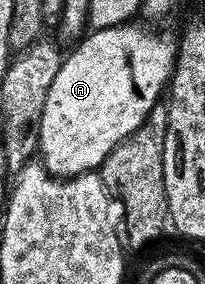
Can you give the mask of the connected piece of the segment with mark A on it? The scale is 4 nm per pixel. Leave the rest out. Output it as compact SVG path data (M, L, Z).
M128 21L118 27L92 30L92 35L84 34L74 44L75 52L64 58L57 77L53 77L53 85L49 85L49 97L45 97L45 113L41 113L38 150L41 162L50 175L69 179L73 175L85 175L99 169L110 151L138 130L149 117L150 110L160 102L175 71L179 44L174 34L171 36L167 31L151 32L149 28L138 27L137 24Z

